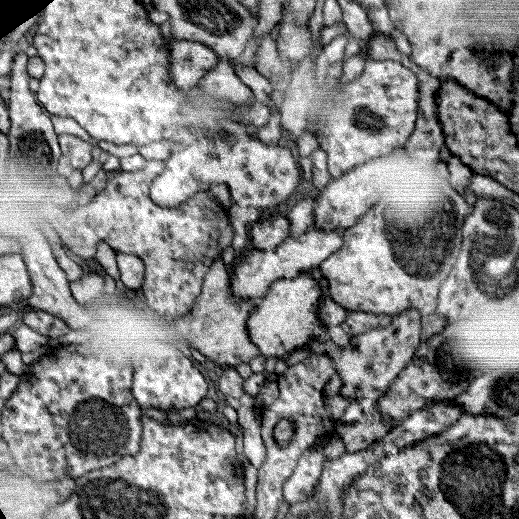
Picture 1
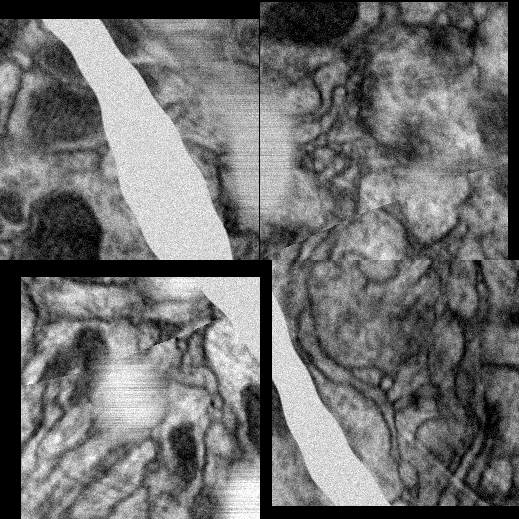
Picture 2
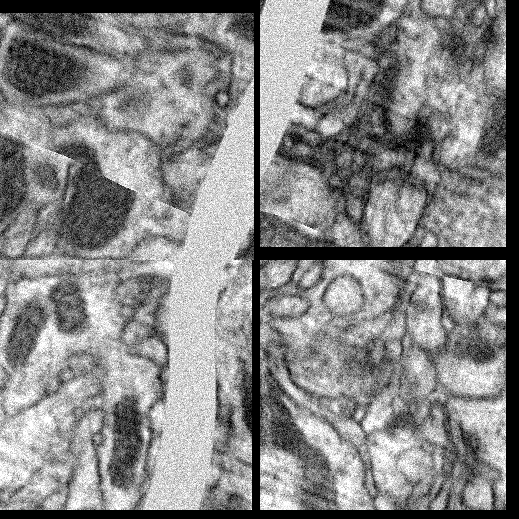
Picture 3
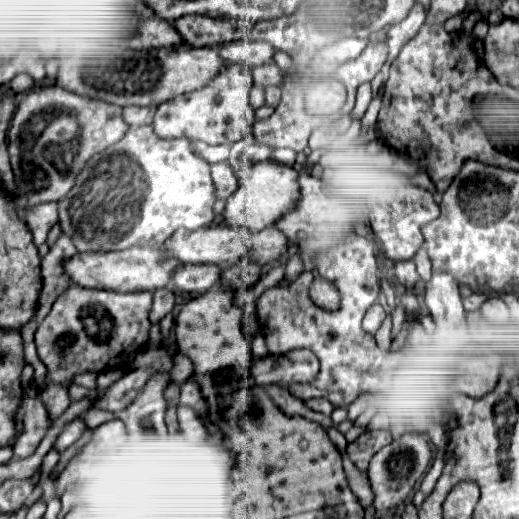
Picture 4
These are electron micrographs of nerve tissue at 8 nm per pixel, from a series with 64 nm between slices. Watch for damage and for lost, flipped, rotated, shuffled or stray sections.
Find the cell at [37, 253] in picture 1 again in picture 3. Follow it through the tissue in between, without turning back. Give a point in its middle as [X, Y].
[457, 287]

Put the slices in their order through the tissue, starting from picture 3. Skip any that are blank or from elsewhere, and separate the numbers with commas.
3, 2, 4, 1

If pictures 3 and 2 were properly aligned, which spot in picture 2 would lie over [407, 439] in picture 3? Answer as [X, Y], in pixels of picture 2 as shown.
[431, 409]

